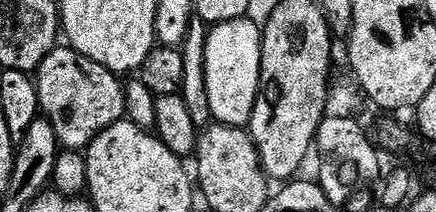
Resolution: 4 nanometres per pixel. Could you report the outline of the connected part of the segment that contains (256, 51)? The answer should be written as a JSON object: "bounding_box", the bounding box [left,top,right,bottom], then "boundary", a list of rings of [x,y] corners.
{"bounding_box":[206,17,262,128],"boundary":[[[247,17],[244,19],[237,19],[236,21],[224,21],[209,28],[210,36],[206,39],[206,99],[210,102],[210,111],[215,116],[213,117],[217,122],[223,123],[225,127],[240,127],[245,128],[249,124],[254,106],[258,100],[258,86],[262,80],[262,27],[259,26],[253,18]]]}

